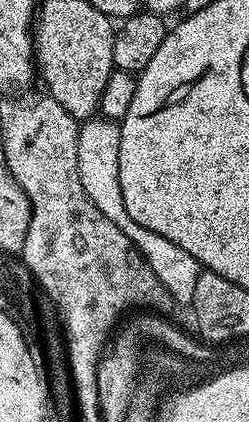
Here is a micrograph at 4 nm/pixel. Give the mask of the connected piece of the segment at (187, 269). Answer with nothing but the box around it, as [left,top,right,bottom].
[77,116,197,308]

